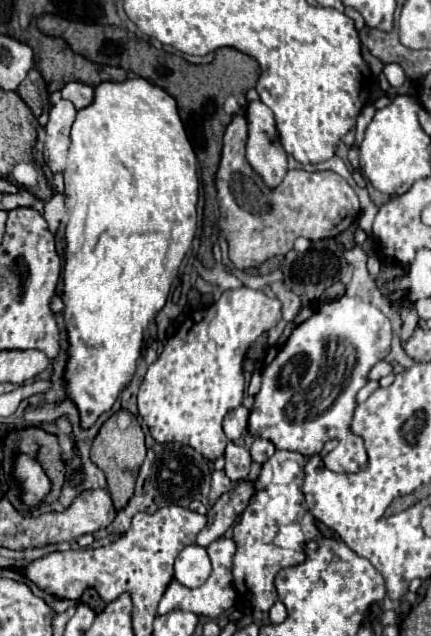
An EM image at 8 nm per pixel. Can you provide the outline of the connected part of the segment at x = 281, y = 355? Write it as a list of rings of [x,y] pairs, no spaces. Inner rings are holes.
[[[342,295],[328,303],[302,307],[296,319],[286,325],[284,333],[288,333],[286,341],[264,361],[262,387],[260,393],[254,395],[254,407],[248,417],[248,433],[272,441],[276,449],[296,451],[306,457],[320,453],[326,441],[338,439],[338,459],[334,463],[344,467],[346,473],[360,471],[368,457],[362,437],[350,429],[356,409],[356,393],[368,383],[368,371],[390,353],[390,321],[372,303],[366,303],[360,297]]]

